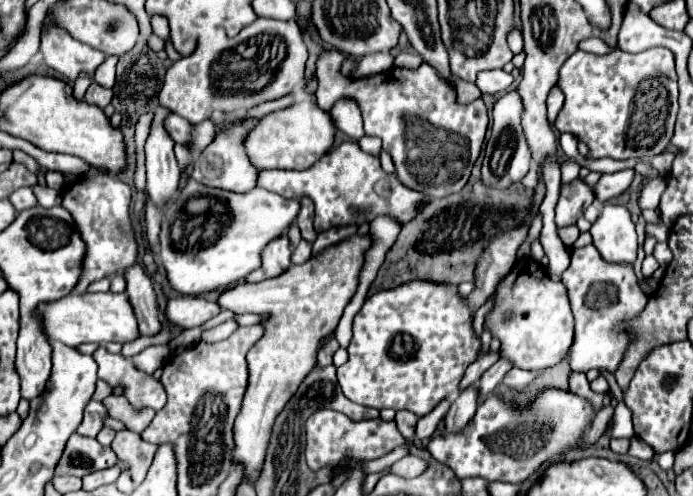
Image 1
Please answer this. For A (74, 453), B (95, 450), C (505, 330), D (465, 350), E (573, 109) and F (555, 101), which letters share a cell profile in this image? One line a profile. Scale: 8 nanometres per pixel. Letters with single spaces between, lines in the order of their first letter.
A B
C
D
E
F

